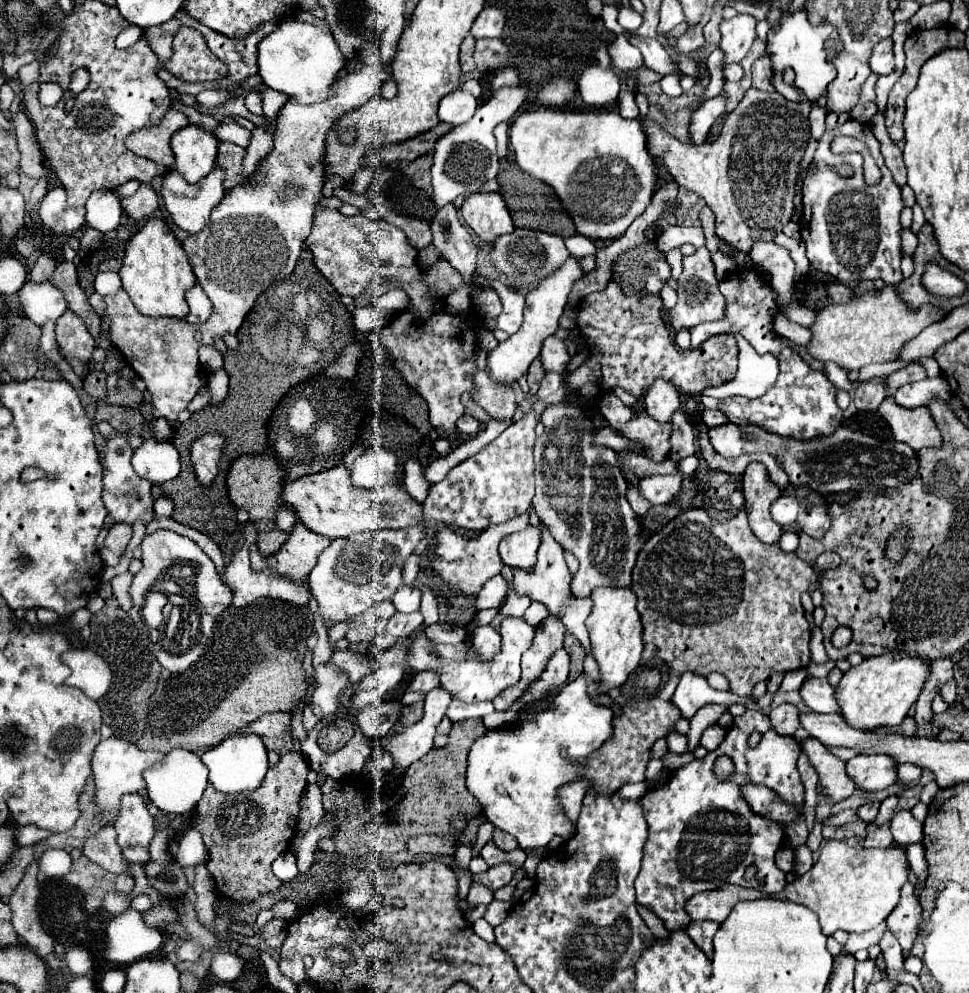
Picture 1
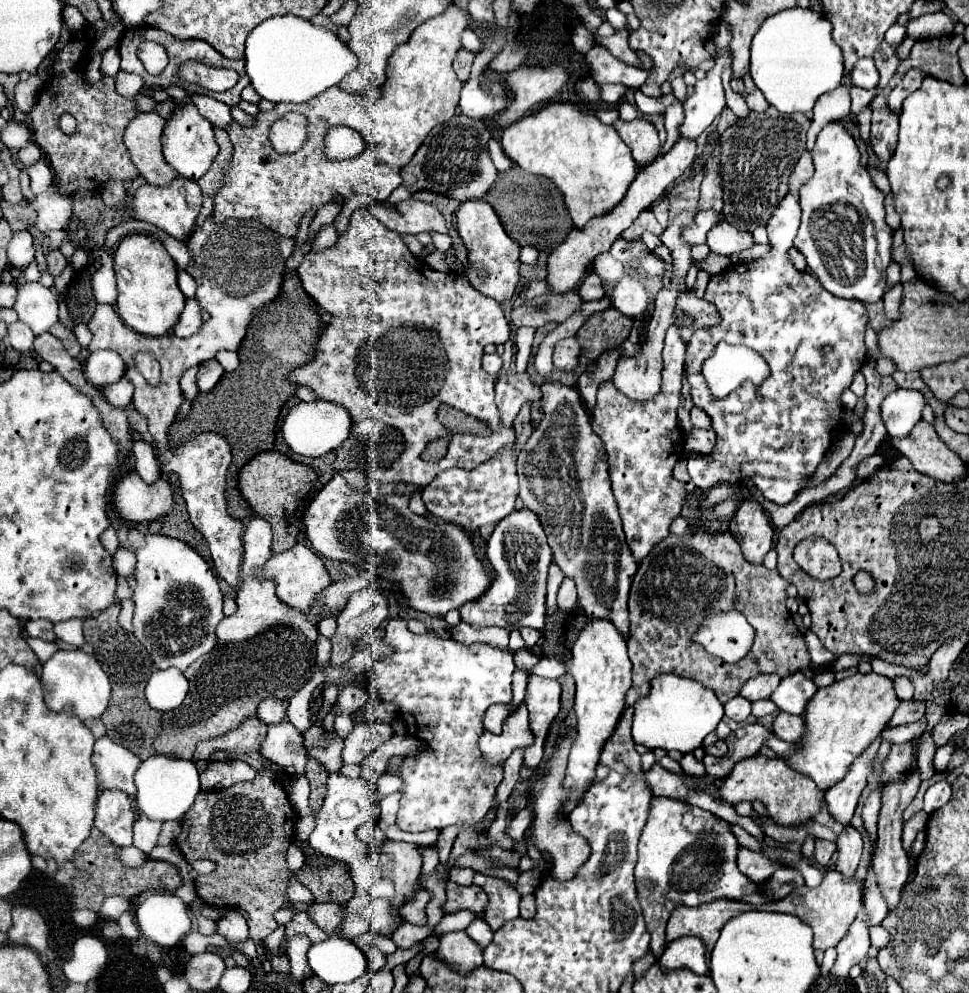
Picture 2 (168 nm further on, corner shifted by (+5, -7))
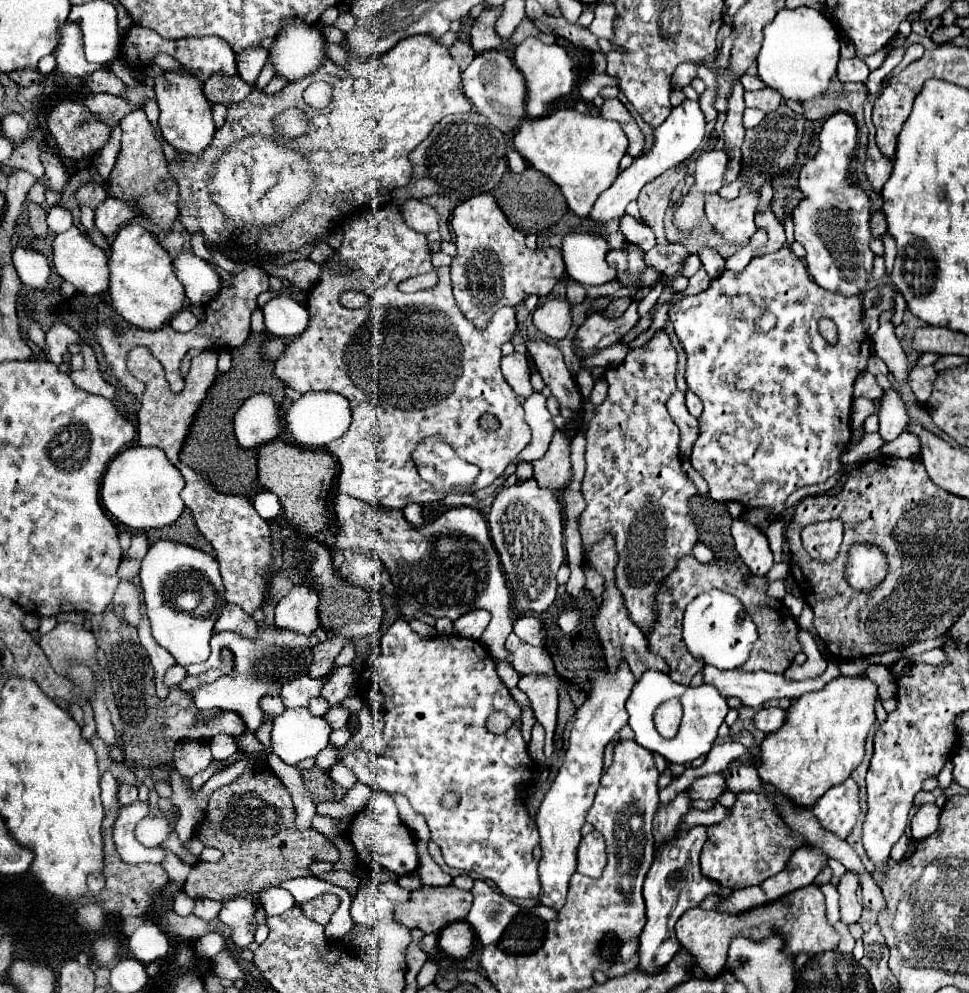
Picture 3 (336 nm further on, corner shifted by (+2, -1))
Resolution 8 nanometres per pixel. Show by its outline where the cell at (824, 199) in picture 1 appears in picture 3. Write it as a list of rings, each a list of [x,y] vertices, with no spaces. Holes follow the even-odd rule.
[[[834,113],[828,117],[822,125],[822,131],[818,135],[820,149],[816,157],[806,161],[800,169],[800,191],[804,193],[802,203],[794,209],[794,239],[804,245],[806,249],[806,269],[812,275],[812,279],[830,293],[842,293],[842,295],[860,295],[868,281],[872,279],[872,261],[874,253],[870,251],[868,243],[872,239],[870,235],[870,199],[868,195],[848,183],[848,167],[854,157],[854,149],[858,145],[858,129],[850,115],[846,113]]]

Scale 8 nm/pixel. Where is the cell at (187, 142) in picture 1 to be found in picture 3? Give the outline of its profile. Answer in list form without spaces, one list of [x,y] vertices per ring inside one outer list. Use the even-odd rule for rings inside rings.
[[[164,71],[154,79],[154,91],[156,101],[160,107],[160,129],[164,139],[176,149],[186,151],[192,155],[200,155],[212,141],[212,135],[216,131],[212,121],[212,109],[202,93],[202,81],[194,77],[190,71]]]

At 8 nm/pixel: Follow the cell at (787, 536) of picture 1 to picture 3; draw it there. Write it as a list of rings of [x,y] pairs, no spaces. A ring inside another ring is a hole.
[[[776,563],[772,569],[770,569],[770,573],[766,575],[766,579],[768,581],[784,581],[786,577],[790,575],[790,569],[788,569],[788,565],[786,563]]]

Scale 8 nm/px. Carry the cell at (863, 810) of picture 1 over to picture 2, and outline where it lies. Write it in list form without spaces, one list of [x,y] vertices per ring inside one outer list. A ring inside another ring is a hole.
[[[845,825],[841,835],[837,837],[837,863],[835,867],[845,875],[851,877],[857,869],[859,857],[861,857],[861,849],[863,849],[863,839],[861,833],[853,827],[853,825]]]

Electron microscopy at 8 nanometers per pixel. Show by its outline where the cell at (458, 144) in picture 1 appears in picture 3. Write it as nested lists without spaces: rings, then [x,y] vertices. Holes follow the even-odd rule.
[[[530,35],[526,37],[514,51],[514,65],[518,71],[524,73],[524,79],[528,83],[528,117],[544,117],[548,107],[568,95],[574,85],[575,75],[573,62],[566,51],[560,45],[544,45],[538,37]]]

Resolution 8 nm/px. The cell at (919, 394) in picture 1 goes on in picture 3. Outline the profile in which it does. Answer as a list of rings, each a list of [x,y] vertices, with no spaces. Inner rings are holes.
[[[878,375],[876,379],[882,385],[882,389],[886,391],[884,399],[880,401],[880,411],[878,411],[878,417],[880,417],[878,433],[888,443],[888,441],[894,441],[904,431],[908,415],[906,415],[906,407],[902,403],[902,399],[898,397],[898,393],[890,389],[888,377],[886,375]]]

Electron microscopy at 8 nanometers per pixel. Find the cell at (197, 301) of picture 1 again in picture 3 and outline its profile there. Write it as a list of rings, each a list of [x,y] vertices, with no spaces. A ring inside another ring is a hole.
[[[184,309],[184,311],[176,313],[176,315],[170,319],[170,325],[172,325],[176,331],[184,333],[184,331],[190,331],[190,329],[194,329],[194,327],[198,325],[198,319],[196,319],[196,315],[194,315],[192,311]]]

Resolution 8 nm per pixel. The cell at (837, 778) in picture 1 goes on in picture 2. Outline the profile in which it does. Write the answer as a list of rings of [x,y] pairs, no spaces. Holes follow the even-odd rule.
[[[755,755],[743,759],[733,767],[733,771],[727,775],[727,779],[719,789],[721,797],[729,803],[741,803],[741,801],[763,803],[771,821],[779,827],[793,827],[799,823],[807,823],[809,819],[815,819],[815,815],[825,807],[825,793],[817,789],[817,785],[807,775],[791,769],[783,761],[783,757],[769,759],[763,755]]]

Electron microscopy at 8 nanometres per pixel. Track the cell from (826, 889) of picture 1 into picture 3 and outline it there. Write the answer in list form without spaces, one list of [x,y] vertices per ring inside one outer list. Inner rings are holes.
[[[808,885],[800,891],[792,891],[780,897],[776,903],[768,903],[768,907],[758,907],[744,915],[724,915],[718,911],[702,911],[698,907],[688,909],[676,923],[676,937],[682,949],[694,955],[696,967],[700,967],[710,977],[718,977],[724,971],[724,963],[728,959],[728,945],[738,935],[752,941],[762,941],[776,927],[780,929],[780,935],[784,939],[784,951],[788,955],[816,955],[836,949],[840,935],[834,931],[832,925],[826,923],[824,911],[824,893],[816,885]]]

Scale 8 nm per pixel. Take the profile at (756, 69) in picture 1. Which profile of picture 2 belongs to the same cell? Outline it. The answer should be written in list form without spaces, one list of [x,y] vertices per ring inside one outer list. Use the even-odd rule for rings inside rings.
[[[751,91],[751,93],[745,97],[745,101],[747,101],[747,107],[749,107],[749,109],[759,111],[759,113],[769,107],[769,103],[767,103],[767,99],[763,97],[761,91]]]

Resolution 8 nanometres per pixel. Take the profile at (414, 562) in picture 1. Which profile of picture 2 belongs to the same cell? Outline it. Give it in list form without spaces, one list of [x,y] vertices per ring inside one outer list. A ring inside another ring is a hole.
[[[374,581],[369,588],[351,595],[347,607],[337,617],[337,633],[331,637],[331,663],[347,663],[359,635],[374,631],[388,619],[390,591]]]

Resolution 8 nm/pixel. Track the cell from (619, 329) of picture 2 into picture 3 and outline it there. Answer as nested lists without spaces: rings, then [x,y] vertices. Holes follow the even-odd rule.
[[[622,295],[622,297],[612,299],[612,303],[606,307],[606,315],[608,315],[608,317],[620,317],[620,315],[628,309],[630,301],[632,301],[632,299],[630,299],[628,295]]]

